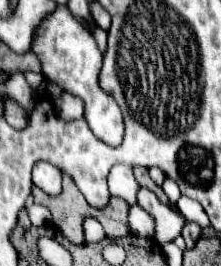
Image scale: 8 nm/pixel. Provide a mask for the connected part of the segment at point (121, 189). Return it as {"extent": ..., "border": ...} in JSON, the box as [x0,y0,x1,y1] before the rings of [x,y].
{"extent":[108,164,140,204],"border":[[[116,164],[108,175],[108,186],[110,186],[112,196],[120,196],[126,202],[136,204],[136,194],[140,190],[140,184],[132,174],[132,166]]]}

